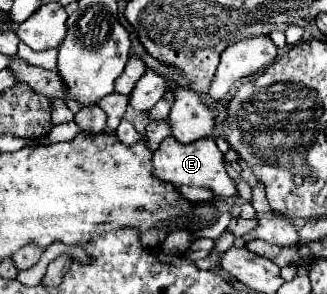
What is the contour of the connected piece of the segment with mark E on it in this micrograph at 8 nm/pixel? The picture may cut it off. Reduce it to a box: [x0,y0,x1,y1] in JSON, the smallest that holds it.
[152,136,238,196]

